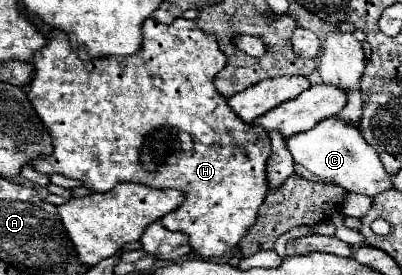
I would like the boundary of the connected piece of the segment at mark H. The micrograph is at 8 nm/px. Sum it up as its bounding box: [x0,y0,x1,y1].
[26,18,270,258]

